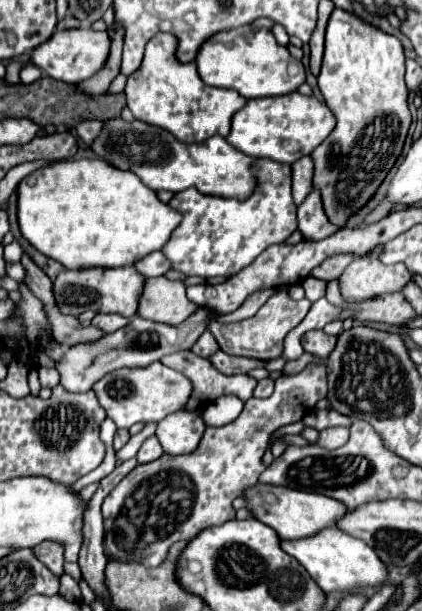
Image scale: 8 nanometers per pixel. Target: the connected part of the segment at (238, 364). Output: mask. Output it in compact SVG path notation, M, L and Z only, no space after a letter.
M217 351L211 359L209 359L215 369L219 369L223 375L237 375L237 373L247 373L255 367L265 367L263 361L255 361L255 359L245 359L245 357L233 357L227 355L223 351Z

